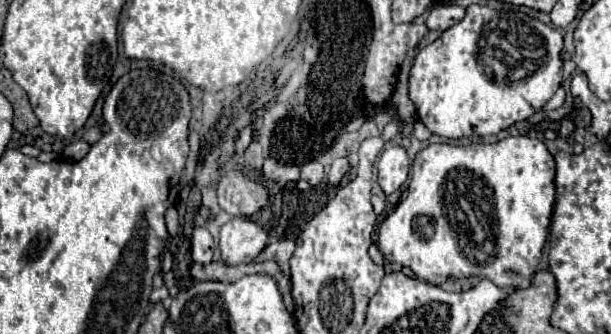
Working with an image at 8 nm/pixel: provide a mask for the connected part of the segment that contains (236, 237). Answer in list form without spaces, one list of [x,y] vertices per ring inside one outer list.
[[[234,217],[220,229],[220,251],[228,265],[252,263],[268,243],[268,233],[248,217]]]

